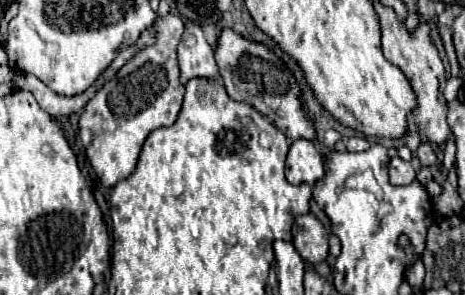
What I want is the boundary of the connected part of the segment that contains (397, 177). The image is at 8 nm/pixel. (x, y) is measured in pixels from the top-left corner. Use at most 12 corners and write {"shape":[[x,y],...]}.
{"shape":[[398,156],[390,162],[390,182],[406,186],[416,172]]}

